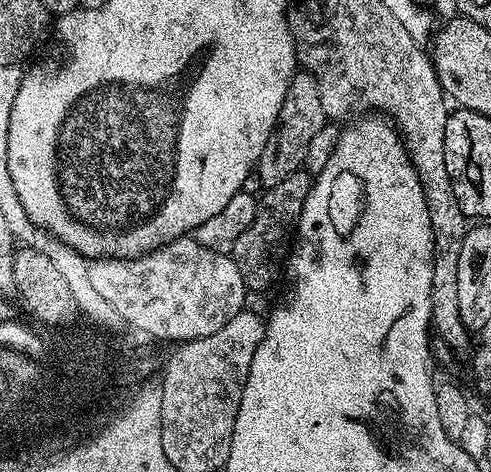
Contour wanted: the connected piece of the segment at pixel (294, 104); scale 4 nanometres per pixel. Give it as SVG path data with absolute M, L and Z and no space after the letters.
M295 73L287 84L285 101L279 110L279 121L275 132L269 137L265 149L261 149L261 157L255 164L254 174L261 177L264 188L277 185L277 181L285 181L294 171L303 167L305 149L315 134L325 126L325 116L321 109L321 97L315 84L315 78L306 73Z

